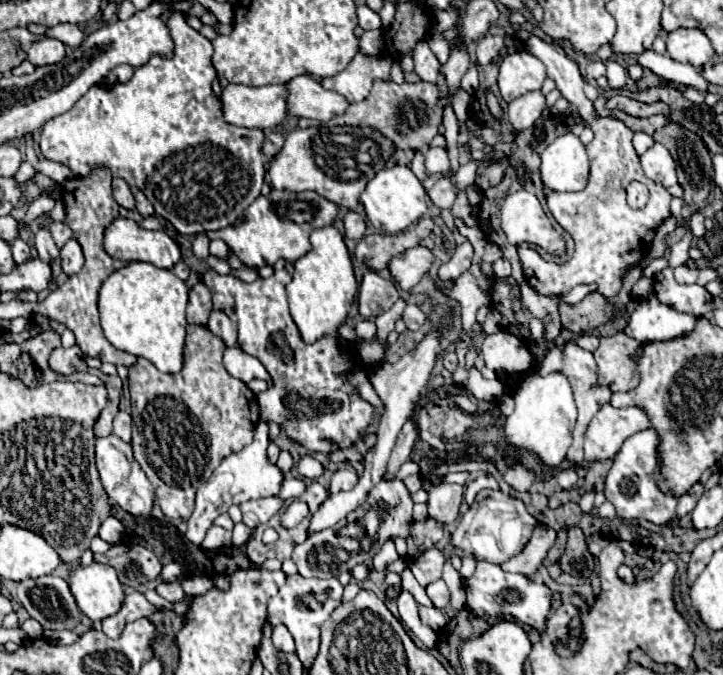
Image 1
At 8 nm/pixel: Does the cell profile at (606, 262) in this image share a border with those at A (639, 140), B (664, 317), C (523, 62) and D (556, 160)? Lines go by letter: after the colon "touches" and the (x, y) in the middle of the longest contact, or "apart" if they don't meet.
A: touches (633, 146)
B: apart
C: touches (536, 58)
D: touches (587, 176)

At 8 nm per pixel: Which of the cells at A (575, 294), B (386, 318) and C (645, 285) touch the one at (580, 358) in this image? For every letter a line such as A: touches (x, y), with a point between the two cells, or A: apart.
A: apart
B: apart
C: apart

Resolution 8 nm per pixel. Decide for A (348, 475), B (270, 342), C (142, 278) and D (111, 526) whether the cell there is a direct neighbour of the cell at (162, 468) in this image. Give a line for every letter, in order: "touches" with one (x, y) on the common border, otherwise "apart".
A: apart
B: touches (258, 407)
C: touches (182, 356)
D: apart

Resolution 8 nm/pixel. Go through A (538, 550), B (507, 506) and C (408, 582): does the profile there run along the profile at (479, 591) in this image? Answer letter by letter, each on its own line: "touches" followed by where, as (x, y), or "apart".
A: touches (514, 571)
B: touches (492, 562)
C: apart

